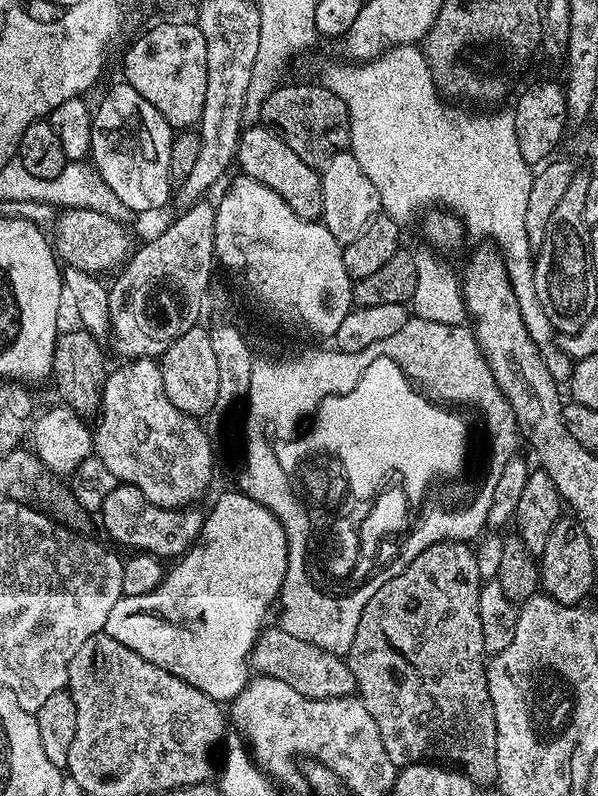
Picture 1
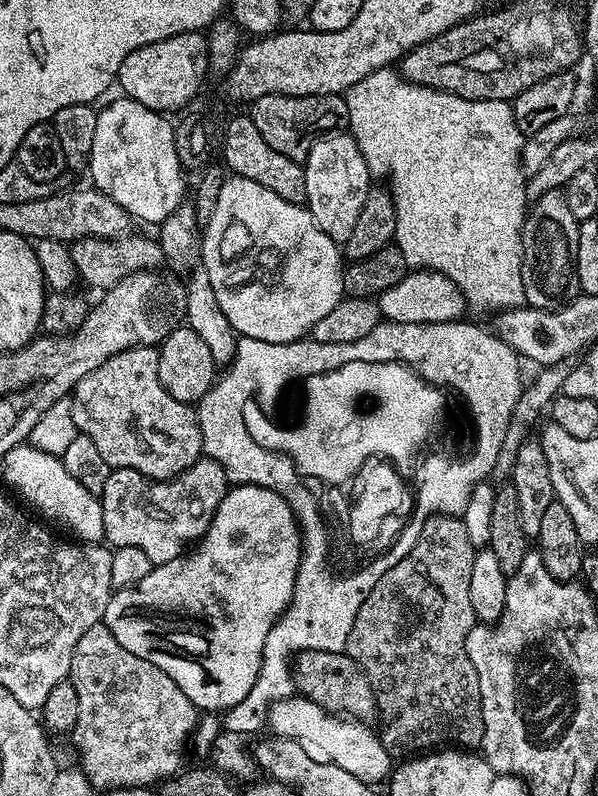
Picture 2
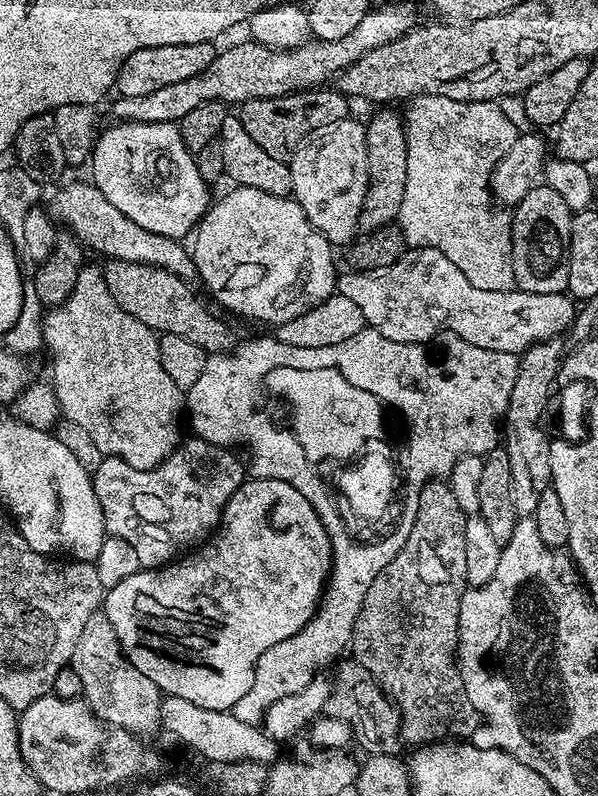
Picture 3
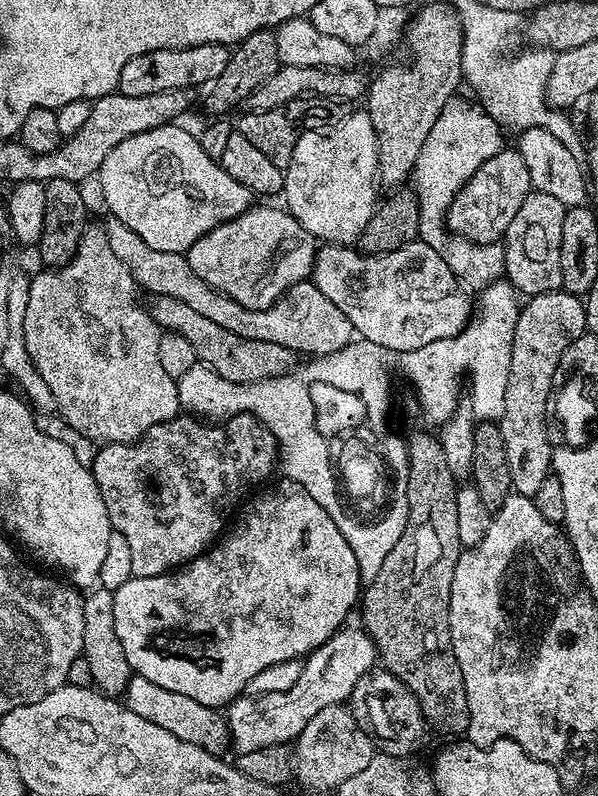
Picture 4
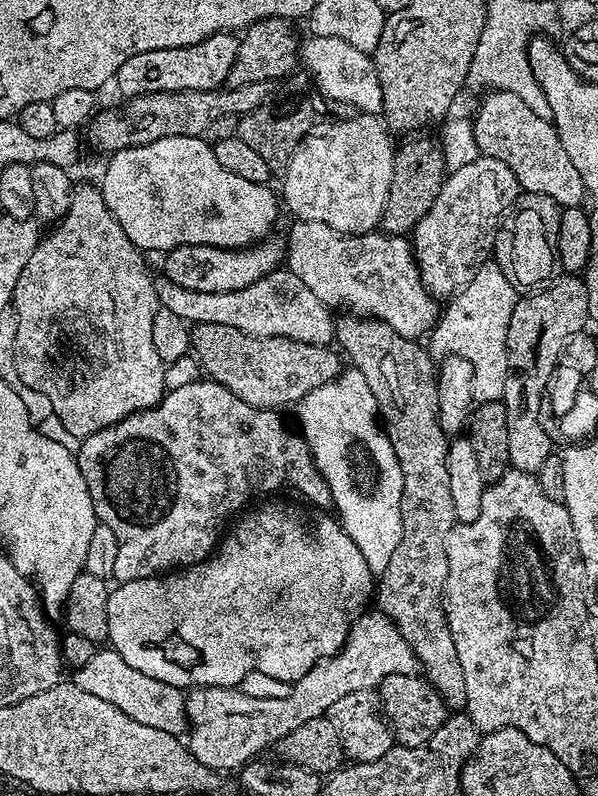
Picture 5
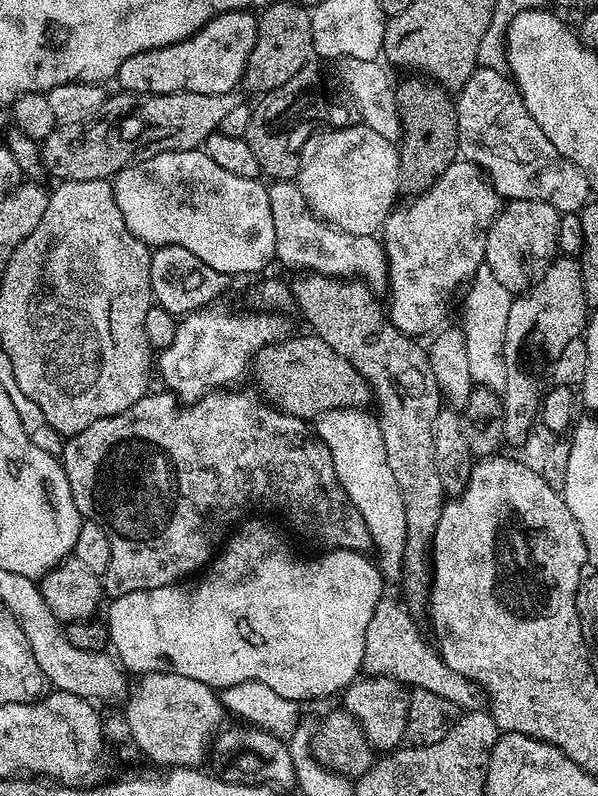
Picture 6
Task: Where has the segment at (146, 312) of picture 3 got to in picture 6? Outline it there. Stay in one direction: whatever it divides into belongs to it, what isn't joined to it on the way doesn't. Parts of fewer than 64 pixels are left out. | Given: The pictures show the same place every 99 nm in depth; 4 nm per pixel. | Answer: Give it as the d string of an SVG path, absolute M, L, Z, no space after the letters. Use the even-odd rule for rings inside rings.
M315 334L285 338L257 352L250 369L256 375L259 395L280 411L311 421L339 408L363 409L372 400L372 387L338 350L330 350Z

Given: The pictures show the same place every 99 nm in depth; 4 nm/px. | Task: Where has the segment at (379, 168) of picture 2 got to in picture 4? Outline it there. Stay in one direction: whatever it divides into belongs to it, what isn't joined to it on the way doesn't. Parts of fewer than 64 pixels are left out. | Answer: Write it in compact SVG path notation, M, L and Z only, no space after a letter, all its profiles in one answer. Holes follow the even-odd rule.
M453 98L442 106L438 122L434 122L430 134L426 134L426 142L422 142L422 154L418 154L418 162L412 170L410 180L414 185L420 211L419 239L434 246L434 250L442 254L446 266L450 266L454 275L469 289L483 290L504 276L503 243L473 244L471 240L465 240L449 231L446 221L448 209L456 201L456 195L460 193L462 186L466 186L466 182L476 173L478 166L482 166L482 162L490 162L494 154L501 152L506 141L500 125L479 103L471 99L460 99Z

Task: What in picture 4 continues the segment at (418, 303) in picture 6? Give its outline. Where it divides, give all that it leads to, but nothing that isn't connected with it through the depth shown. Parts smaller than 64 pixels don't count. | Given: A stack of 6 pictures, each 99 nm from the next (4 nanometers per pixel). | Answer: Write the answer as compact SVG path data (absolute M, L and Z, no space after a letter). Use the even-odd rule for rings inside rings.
M505 147L490 162L482 162L478 170L462 186L456 201L448 209L447 223L457 236L471 240L473 244L495 244L503 241L504 231L514 222L514 214L526 202L529 192L533 191L530 170L522 162L522 154L515 147Z

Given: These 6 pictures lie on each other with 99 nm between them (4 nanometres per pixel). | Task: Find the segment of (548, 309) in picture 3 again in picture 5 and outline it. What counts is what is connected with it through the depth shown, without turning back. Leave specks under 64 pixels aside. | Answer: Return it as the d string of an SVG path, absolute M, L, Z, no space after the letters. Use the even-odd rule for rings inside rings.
M301 220L293 223L293 228L286 235L286 268L298 278L302 278L302 282L310 289L322 303L327 304L333 310L343 310L345 313L369 320L380 320L386 326L390 326L390 330L394 330L398 334L405 336L407 340L416 340L420 336L427 337L432 329L436 327L438 319L438 308L436 312L437 301L429 296L428 291L424 289L424 283L420 277L420 267L416 265L416 257L413 253L411 243L403 236L390 236L379 230L374 232L364 232L361 236L346 236L339 232L335 232L330 226L326 226L322 222L310 222L309 220Z

